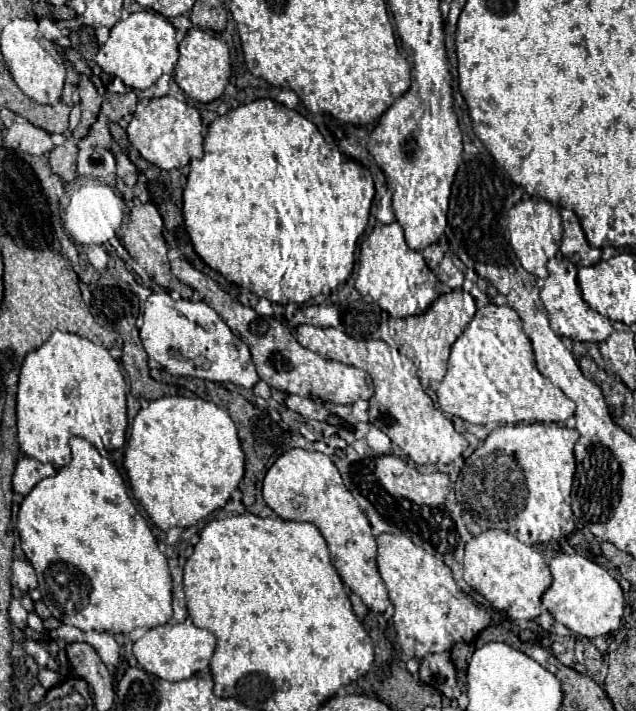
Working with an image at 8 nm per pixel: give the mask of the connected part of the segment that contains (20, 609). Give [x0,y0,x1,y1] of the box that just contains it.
[8,598,28,632]

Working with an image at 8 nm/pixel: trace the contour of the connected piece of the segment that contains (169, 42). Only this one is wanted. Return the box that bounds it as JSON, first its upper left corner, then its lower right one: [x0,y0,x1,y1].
[96,10,178,94]

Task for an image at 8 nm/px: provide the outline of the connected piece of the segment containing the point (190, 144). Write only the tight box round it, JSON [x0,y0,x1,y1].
[128,96,204,170]

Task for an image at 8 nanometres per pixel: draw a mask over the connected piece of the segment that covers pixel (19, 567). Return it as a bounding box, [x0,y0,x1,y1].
[10,558,36,592]

